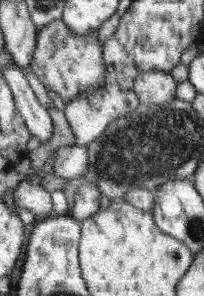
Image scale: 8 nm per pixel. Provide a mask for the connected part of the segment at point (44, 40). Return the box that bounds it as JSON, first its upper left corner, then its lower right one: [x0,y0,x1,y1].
[30,18,109,104]

